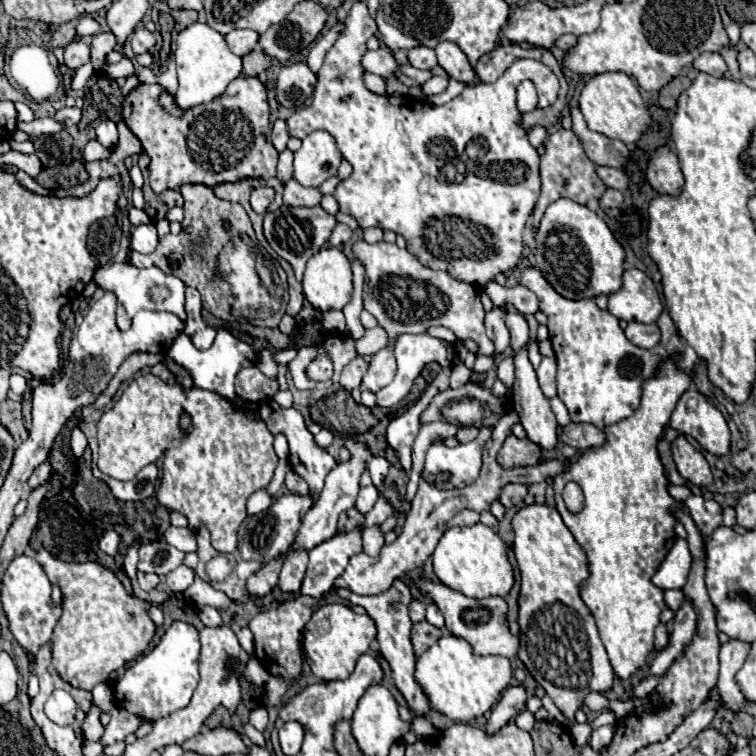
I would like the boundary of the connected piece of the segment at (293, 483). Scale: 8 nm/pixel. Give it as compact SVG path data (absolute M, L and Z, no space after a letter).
M294 471L286 473L286 481L284 483L286 483L290 493L296 493L296 495L306 495L308 493L308 483L300 475L296 475Z

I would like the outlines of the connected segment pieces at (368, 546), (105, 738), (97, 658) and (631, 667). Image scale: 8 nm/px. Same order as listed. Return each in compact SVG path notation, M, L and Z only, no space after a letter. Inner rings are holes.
M374 525L374 527L366 527L362 531L362 543L364 543L364 551L368 555L376 555L380 549L382 549L382 529L380 525Z
M114 709L112 713L110 713L110 723L108 723L108 727L104 729L104 735L100 737L100 741L104 743L104 745L112 745L112 743L116 743L116 741L122 741L126 735L130 735L130 733L136 733L136 729L144 723L144 721L148 721L148 719L142 719L142 717L136 717L136 715L132 715L132 713L128 713L126 709Z
M40 549L34 559L42 565L48 579L62 589L64 611L52 635L52 663L66 683L90 691L148 647L156 629L146 613L148 603L130 597L112 571L98 563L56 561L46 549Z
M670 357L668 361L664 361L658 369L658 375L650 377L642 385L640 407L624 421L618 421L616 425L610 425L604 429L606 443L602 447L584 451L576 459L576 463L572 463L570 471L554 477L556 509L560 511L566 527L572 531L576 541L586 551L588 563L590 563L588 565L590 577L582 583L580 595L596 619L600 639L608 651L614 673L622 681L626 681L630 675L634 675L638 669L642 669L646 665L648 655L654 649L654 629L660 623L660 613L666 609L664 591L660 587L652 585L652 577L654 577L656 569L660 567L660 563L664 561L668 549L672 547L672 541L676 539L676 535L674 535L676 519L670 513L670 509L684 507L684 505L674 501L666 491L668 479L664 475L664 467L660 463L656 445L658 445L658 439L662 437L664 429L668 427L670 415L672 415L680 395L688 389L690 383L692 383L692 375L690 375L690 371L686 371L682 367L680 357ZM570 481L578 483L586 497L586 505L578 515L570 513L562 501L562 489Z

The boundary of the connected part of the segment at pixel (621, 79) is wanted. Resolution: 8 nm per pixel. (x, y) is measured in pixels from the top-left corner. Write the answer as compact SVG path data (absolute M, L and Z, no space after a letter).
M600 73L594 75L582 89L578 99L580 111L588 123L588 127L596 133L602 133L610 139L618 139L626 145L634 145L642 133L656 129L658 125L652 121L646 103L640 97L640 91L636 89L634 81L626 73Z

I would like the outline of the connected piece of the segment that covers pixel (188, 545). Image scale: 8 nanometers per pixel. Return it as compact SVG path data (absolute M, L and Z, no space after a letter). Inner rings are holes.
M168 527L164 537L170 545L174 545L176 549L180 549L184 553L196 551L196 533L190 531L188 527Z

